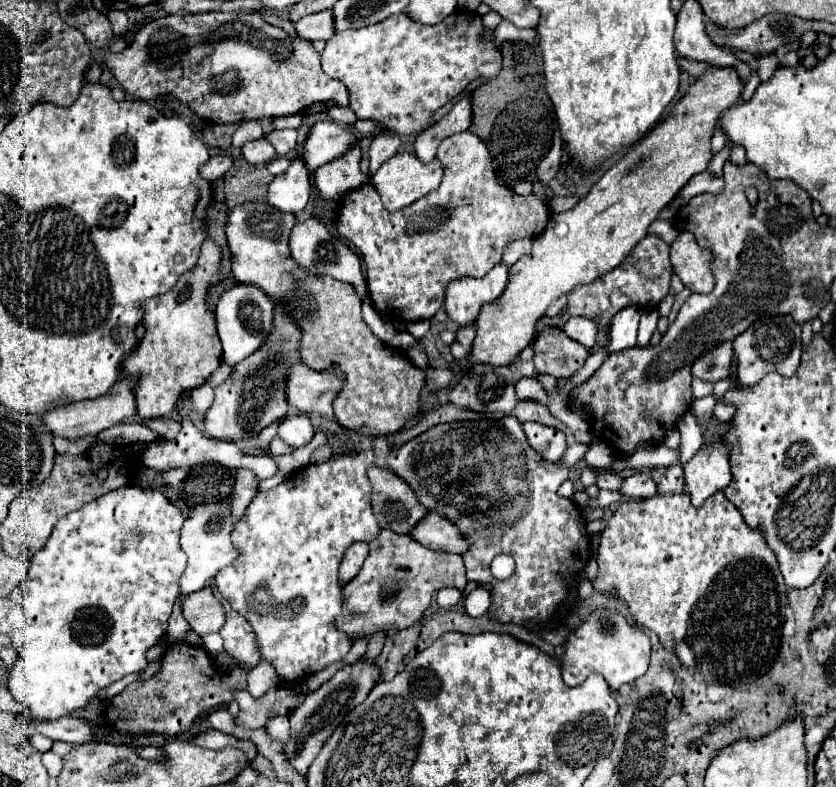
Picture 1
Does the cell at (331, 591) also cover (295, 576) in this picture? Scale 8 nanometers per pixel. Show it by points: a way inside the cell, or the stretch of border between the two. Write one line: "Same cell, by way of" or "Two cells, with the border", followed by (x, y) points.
Same cell, by way of (334, 592), (318, 601), (305, 575), (298, 569)

